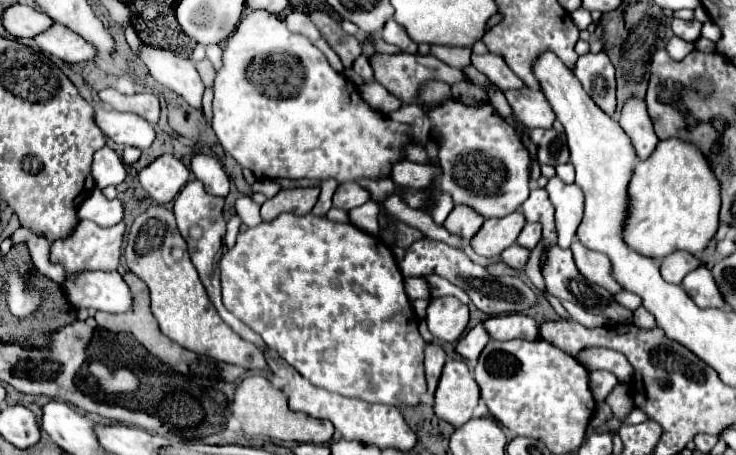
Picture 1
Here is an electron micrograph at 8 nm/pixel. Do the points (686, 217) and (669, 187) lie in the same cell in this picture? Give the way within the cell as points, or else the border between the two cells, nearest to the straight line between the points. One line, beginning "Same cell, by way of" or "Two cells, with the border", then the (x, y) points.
Same cell, by way of (682, 214)

